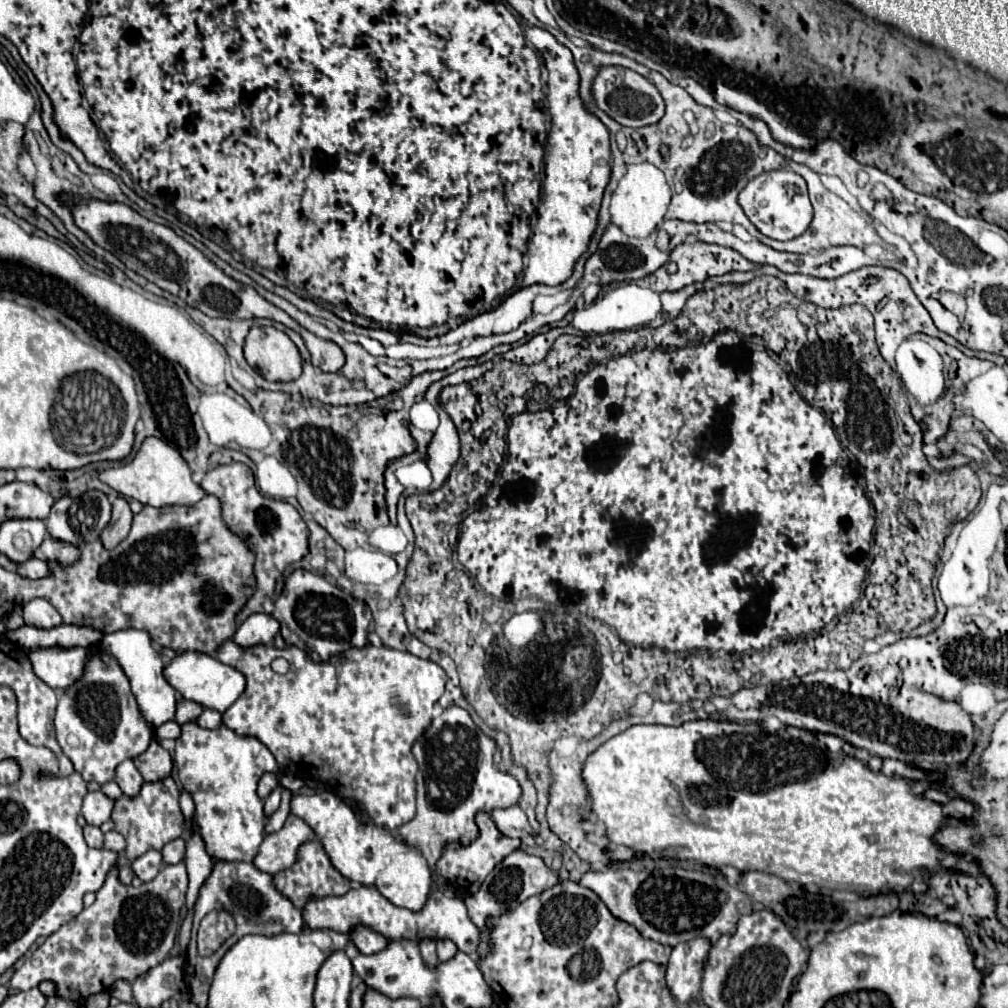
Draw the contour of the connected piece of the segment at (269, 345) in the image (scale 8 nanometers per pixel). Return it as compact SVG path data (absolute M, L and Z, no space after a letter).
M253 327L249 331L245 359L267 381L293 381L303 371L299 349L275 327Z

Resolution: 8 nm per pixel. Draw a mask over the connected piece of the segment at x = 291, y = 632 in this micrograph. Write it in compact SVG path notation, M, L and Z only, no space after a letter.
M305 569L291 573L283 593L275 601L273 617L281 623L281 637L285 643L307 651L307 655L317 663L331 659L333 655L341 655L351 647L369 645L367 635L371 625L371 611L367 603L353 599L349 593L329 583L319 573Z

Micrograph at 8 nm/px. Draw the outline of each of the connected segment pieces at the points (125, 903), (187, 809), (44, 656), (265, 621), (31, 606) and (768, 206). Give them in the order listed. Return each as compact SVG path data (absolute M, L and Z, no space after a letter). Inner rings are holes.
M185 863L167 865L165 873L159 873L155 881L143 883L139 889L123 885L118 875L119 868L112 868L103 887L95 893L95 903L49 935L23 967L15 971L7 983L7 995L37 987L41 981L53 981L59 997L83 1001L91 993L109 989L113 981L137 979L167 959L179 929L181 907L185 905Z
M181 791L181 811L185 815L185 821L187 821L187 835L191 833L191 819L193 819L193 813L195 813L195 807L193 807L193 799L187 791Z
M83 647L73 649L35 649L29 653L35 675L49 687L65 691L85 673L85 663L91 651Z
M255 613L255 615L249 615L249 619L245 619L239 625L233 641L241 647L253 647L259 643L273 641L277 633L279 633L279 623L271 615Z
M33 599L27 605L23 605L23 617L27 625L33 627L57 627L63 623L59 613L53 613L53 605L45 599Z
M767 171L747 183L747 187L739 193L739 205L743 207L749 221L767 237L777 241L789 241L803 235L809 229L813 219L813 207L807 195L807 183L801 175L793 171Z

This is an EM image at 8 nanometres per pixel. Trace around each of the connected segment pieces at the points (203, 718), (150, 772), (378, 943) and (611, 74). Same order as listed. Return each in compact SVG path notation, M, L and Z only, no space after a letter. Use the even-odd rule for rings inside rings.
M203 709L203 713L195 719L197 725L215 725L219 727L221 725L221 713L219 711L213 711L213 709Z
M153 739L147 747L145 753L137 755L137 759L133 759L135 767L139 769L139 773L143 775L145 781L159 781L167 775L171 775L171 755L161 747L161 743L157 739Z
M355 927L351 933L351 941L363 955L373 955L377 951L383 951L389 943L383 935L377 935L375 931L369 931L367 927Z
M625 67L599 69L599 75L595 77L595 83L593 83L593 95L597 105L623 127L633 127L633 129L647 127L661 121L661 117L665 115L665 101L657 91L657 87L643 75ZM613 93L615 93L615 111L613 111Z

